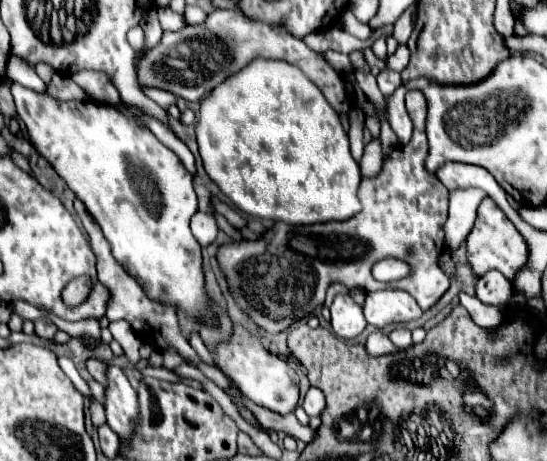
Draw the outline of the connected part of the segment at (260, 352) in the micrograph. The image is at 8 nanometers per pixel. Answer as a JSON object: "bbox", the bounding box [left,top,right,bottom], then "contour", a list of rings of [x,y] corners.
{"bbox":[214,325,298,415],"contour":[[[234,325],[232,341],[228,345],[218,347],[214,361],[234,381],[234,385],[256,405],[262,405],[280,415],[294,413],[298,403],[298,375],[284,359],[270,355],[270,351],[260,345],[256,335],[250,335],[246,329]]]}

